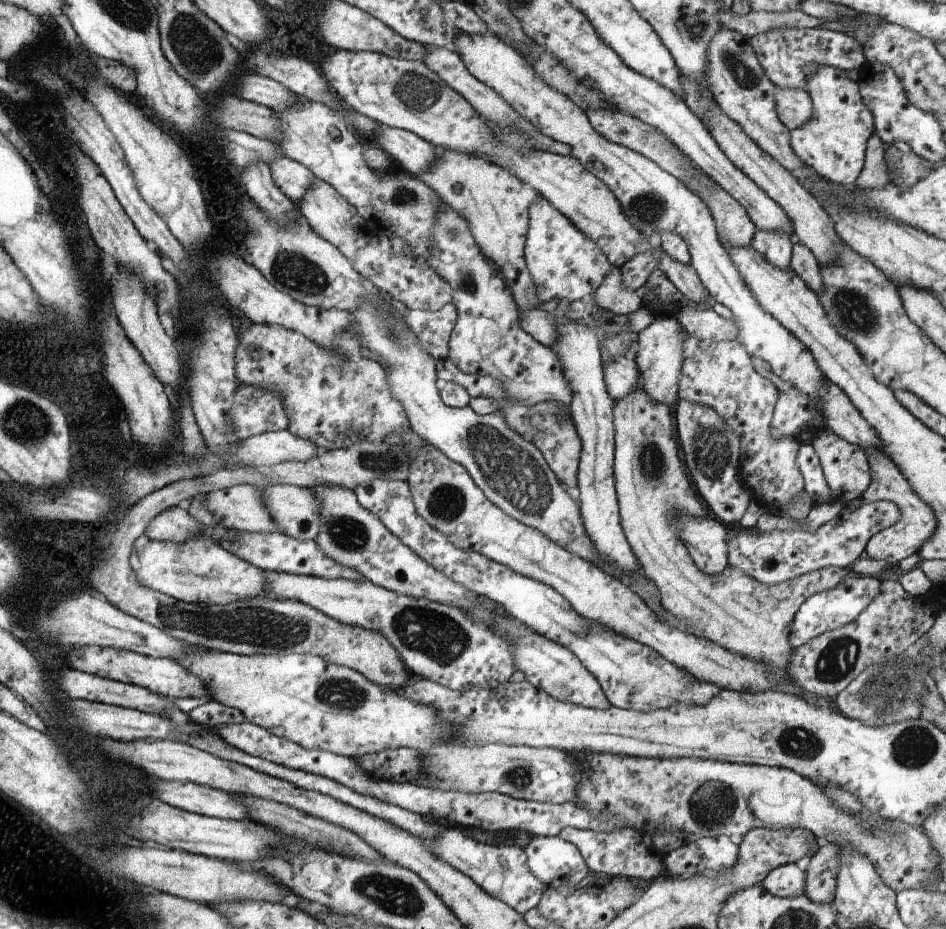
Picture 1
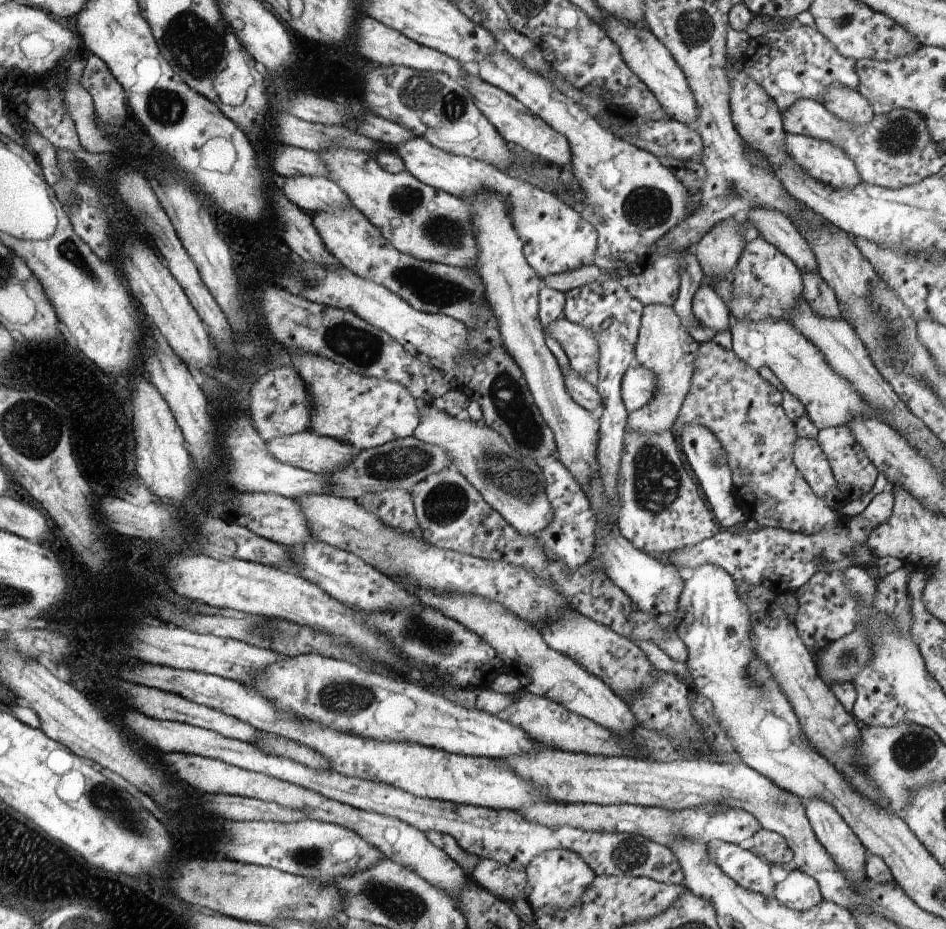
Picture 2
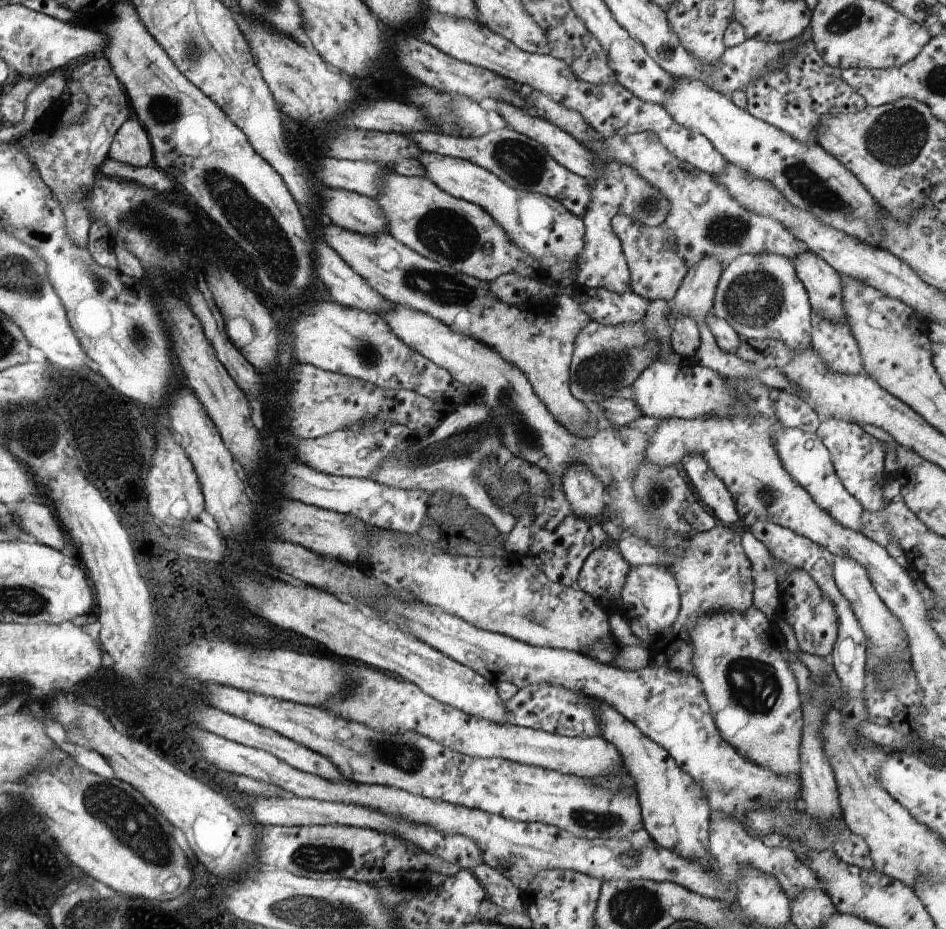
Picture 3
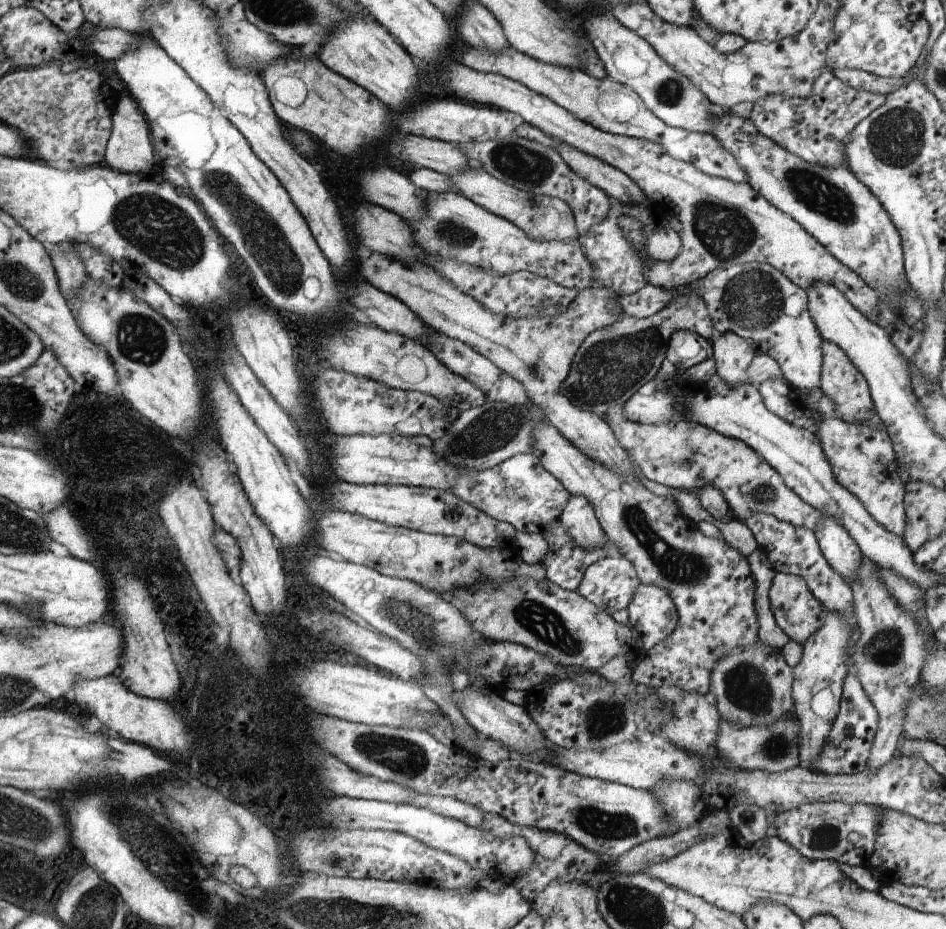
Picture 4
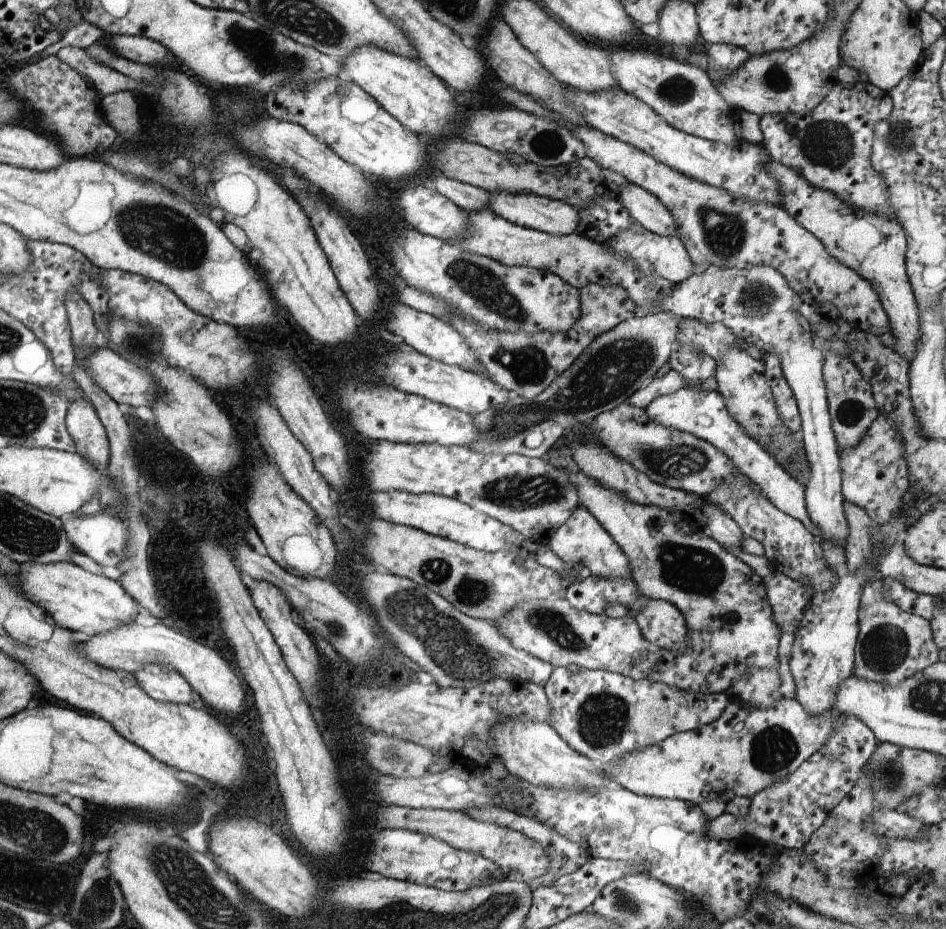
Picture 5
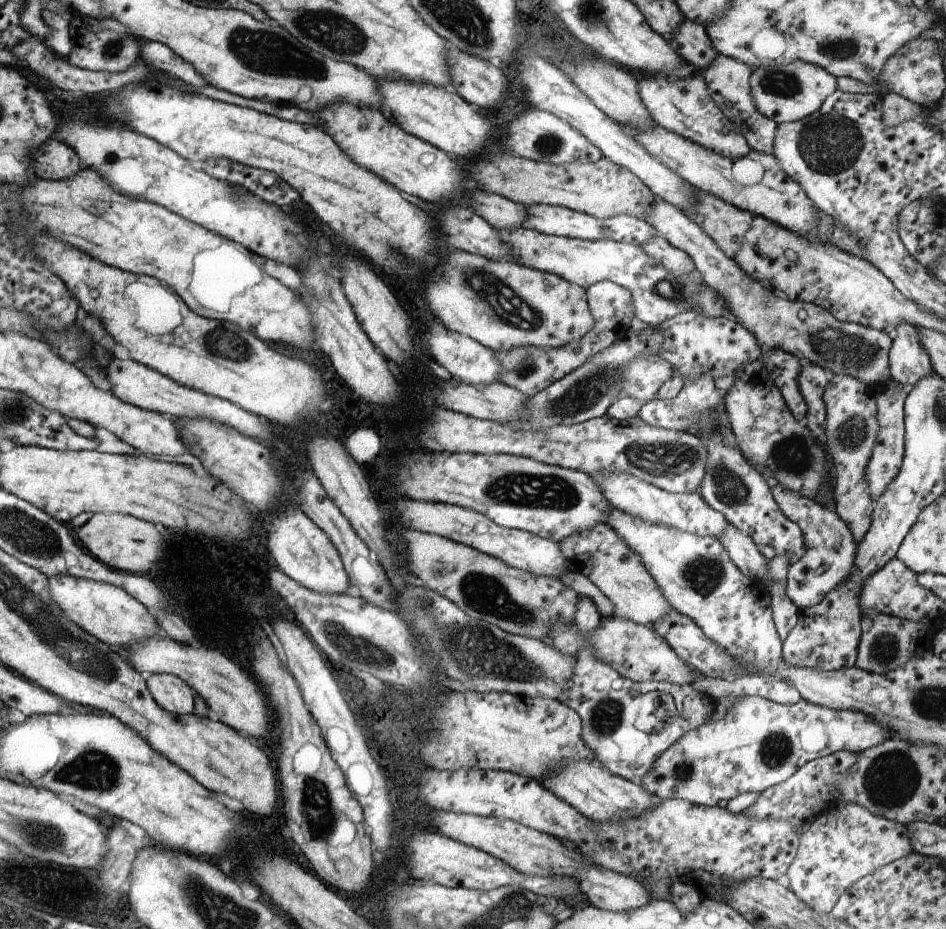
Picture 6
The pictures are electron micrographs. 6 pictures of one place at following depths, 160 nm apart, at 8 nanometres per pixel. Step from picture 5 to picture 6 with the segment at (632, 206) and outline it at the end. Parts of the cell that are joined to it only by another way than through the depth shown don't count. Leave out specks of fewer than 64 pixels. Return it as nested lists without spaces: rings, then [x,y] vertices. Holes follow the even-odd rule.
[[[654,197],[653,205],[651,206],[651,211],[649,212],[649,215],[646,218],[646,221],[648,221],[656,230],[657,234],[661,237],[664,237],[672,246],[678,247],[679,249],[682,249],[683,251],[686,251],[686,254],[689,254],[693,261],[696,264],[696,268],[698,269],[698,272],[701,272],[703,276],[703,282],[706,283],[708,286],[711,286],[724,300],[727,302],[727,308],[728,315],[736,320],[738,323],[740,323],[744,328],[748,329],[752,334],[756,335],[757,341],[760,344],[762,354],[762,359],[765,361],[765,354],[768,351],[774,351],[776,349],[782,349],[783,351],[786,351],[787,353],[794,354],[796,357],[806,357],[810,362],[813,362],[814,364],[820,365],[821,367],[824,367],[826,371],[828,371],[829,374],[849,374],[851,377],[858,378],[858,380],[861,380],[863,383],[866,383],[867,385],[874,385],[874,383],[883,381],[886,382],[887,378],[890,377],[890,369],[889,369],[889,354],[888,351],[890,350],[891,342],[893,341],[890,339],[890,336],[886,334],[884,331],[879,331],[878,329],[873,329],[872,327],[859,325],[856,323],[847,323],[844,321],[839,321],[835,316],[832,316],[832,313],[829,312],[826,309],[823,309],[822,307],[819,307],[818,305],[815,305],[814,303],[803,303],[803,302],[794,302],[790,301],[786,296],[781,294],[780,292],[777,292],[777,290],[774,290],[772,287],[770,287],[765,282],[757,281],[753,277],[750,277],[746,273],[743,272],[743,270],[734,262],[734,259],[731,259],[729,255],[725,253],[713,241],[713,238],[710,238],[709,234],[705,233],[705,230],[702,230],[701,226],[698,226],[694,221],[691,221],[684,212],[682,212],[678,207],[675,207],[673,204],[670,204],[668,201],[665,201],[663,198],[660,197]]]

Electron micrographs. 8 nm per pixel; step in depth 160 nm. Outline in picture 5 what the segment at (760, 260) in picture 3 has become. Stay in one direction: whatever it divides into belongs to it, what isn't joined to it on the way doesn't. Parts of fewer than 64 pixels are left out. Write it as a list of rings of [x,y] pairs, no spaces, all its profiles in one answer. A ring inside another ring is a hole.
[[[754,265],[750,268],[739,269],[738,267],[712,267],[706,270],[705,273],[700,273],[699,275],[690,275],[688,278],[681,280],[679,283],[675,283],[673,289],[670,289],[670,294],[666,295],[666,298],[659,300],[656,308],[658,311],[669,311],[682,319],[698,319],[699,321],[704,321],[705,323],[722,323],[726,325],[728,330],[731,330],[736,337],[742,337],[744,341],[746,341],[749,345],[754,345],[756,348],[759,348],[762,354],[767,355],[772,353],[774,356],[779,358],[781,362],[782,372],[784,378],[787,380],[787,383],[790,385],[792,392],[794,393],[795,399],[797,400],[797,407],[799,410],[799,417],[801,418],[801,430],[799,433],[800,440],[802,440],[802,444],[804,446],[805,456],[809,460],[811,464],[811,479],[805,488],[805,503],[808,514],[810,515],[811,521],[816,529],[819,529],[819,532],[822,535],[824,541],[828,541],[832,545],[842,545],[844,544],[844,552],[845,552],[845,544],[846,540],[849,537],[849,528],[848,523],[845,517],[845,510],[843,509],[843,502],[845,501],[844,495],[841,491],[842,484],[842,473],[839,459],[839,450],[837,440],[835,437],[835,432],[832,430],[831,425],[831,416],[829,413],[829,404],[827,399],[827,390],[825,385],[825,380],[823,377],[823,361],[824,357],[822,352],[814,346],[812,340],[812,331],[808,331],[804,329],[804,326],[800,324],[800,318],[798,318],[798,308],[801,304],[801,298],[798,296],[798,293],[795,293],[790,289],[790,285],[787,283],[787,280],[781,275],[778,270],[775,268],[766,266],[766,265]]]

